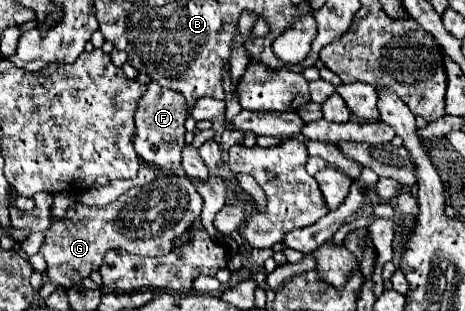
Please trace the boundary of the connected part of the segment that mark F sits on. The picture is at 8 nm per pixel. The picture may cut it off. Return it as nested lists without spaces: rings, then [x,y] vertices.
[[[150,82],[146,94],[140,98],[140,106],[136,112],[134,148],[136,148],[138,156],[144,162],[172,168],[178,172],[178,176],[184,176],[184,170],[180,166],[180,152],[184,148],[186,116],[188,116],[188,106],[186,106],[182,94],[176,94],[174,90],[168,90],[168,88],[158,86],[156,82]]]

